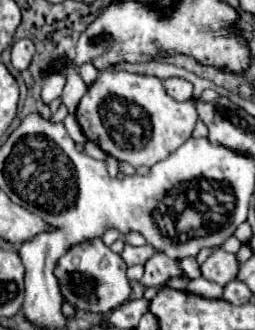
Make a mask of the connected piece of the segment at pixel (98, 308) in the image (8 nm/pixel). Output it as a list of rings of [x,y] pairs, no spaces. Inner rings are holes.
[[[90,239],[90,241],[84,241],[84,243],[72,247],[60,259],[60,263],[56,267],[56,277],[60,279],[62,295],[70,305],[74,305],[78,309],[94,311],[94,313],[106,313],[110,309],[116,309],[130,295],[124,259],[120,255],[116,255],[114,251],[110,251],[110,247],[106,247],[102,243],[102,239]]]

